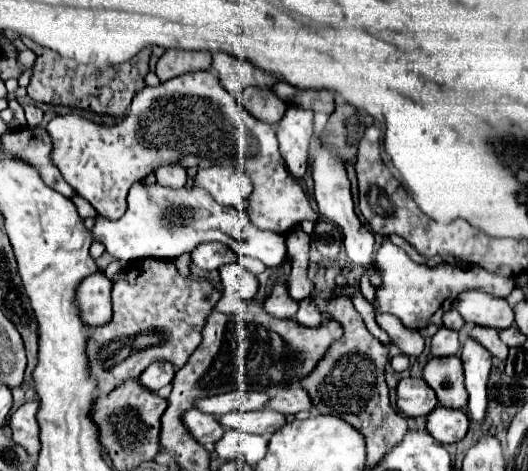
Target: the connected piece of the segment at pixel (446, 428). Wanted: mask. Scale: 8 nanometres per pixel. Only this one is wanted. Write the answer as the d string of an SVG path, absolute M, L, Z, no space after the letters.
M435 407L435 411L427 415L427 431L441 445L461 441L467 429L469 429L469 419L461 409Z

